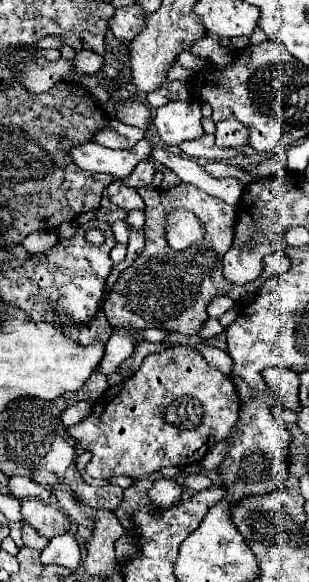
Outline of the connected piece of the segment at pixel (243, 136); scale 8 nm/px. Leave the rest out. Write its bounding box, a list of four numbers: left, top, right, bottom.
[215,119,247,147]

